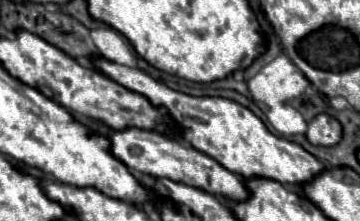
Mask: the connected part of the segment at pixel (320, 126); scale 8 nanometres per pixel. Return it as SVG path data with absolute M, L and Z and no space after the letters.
M317 114L309 122L307 140L315 146L333 146L341 140L341 124L329 114Z

